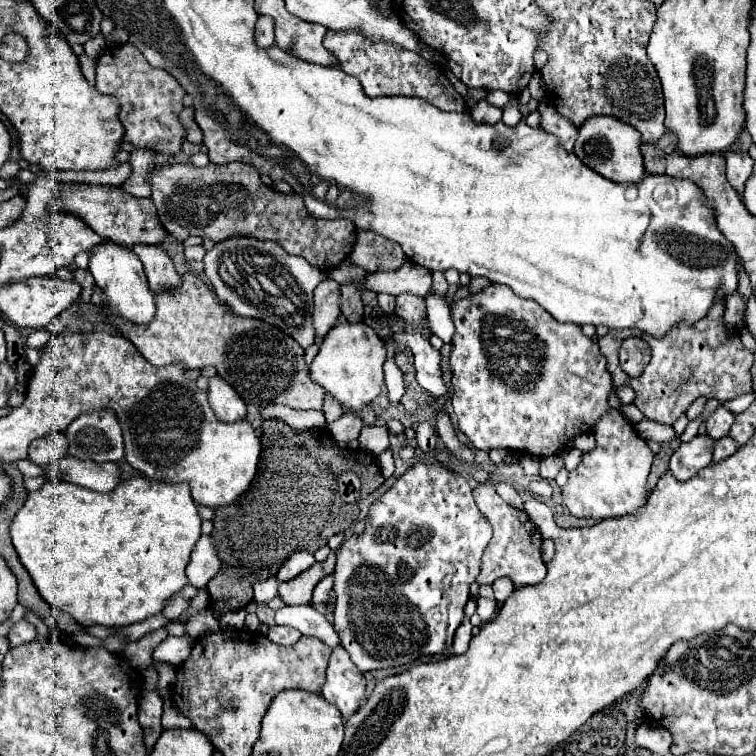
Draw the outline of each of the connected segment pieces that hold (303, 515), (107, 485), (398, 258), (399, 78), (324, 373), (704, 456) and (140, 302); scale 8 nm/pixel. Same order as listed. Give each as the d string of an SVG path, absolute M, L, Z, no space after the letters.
M270 418L270 420L266 420L266 422L262 424L262 436L260 436L260 440L262 440L262 456L260 456L260 462L258 462L258 472L256 472L254 484L250 484L250 488L248 488L242 496L238 496L238 500L236 500L234 504L228 504L228 508L216 508L216 510L214 510L214 520L212 520L212 522L214 522L214 532L212 532L212 538L214 538L218 556L220 556L220 560L222 560L222 568L220 568L218 576L214 576L214 580L210 580L210 584L206 586L206 590L208 590L208 594L210 594L210 604L212 604L212 608L214 608L218 614L244 608L244 606L252 600L252 596L254 596L252 586L254 586L258 580L264 580L264 578L274 576L274 574L278 572L278 568L282 566L282 562L284 562L286 558L290 558L290 554L294 554L294 552L298 552L298 550L306 550L306 552L314 554L320 546L324 546L324 544L328 542L330 536L334 536L334 534L338 534L338 532L348 532L348 530L354 526L354 522L358 520L358 504L346 504L346 502L340 498L340 494L338 494L338 476L340 476L344 470L354 470L362 480L376 480L376 484L380 484L378 480L384 480L384 478L382 478L382 472L380 472L378 458L376 458L374 454L370 454L370 452L366 452L366 450L362 450L362 448L356 448L354 454L352 454L350 450L340 448L340 446L332 440L328 428L294 430L294 428L290 428L284 420L280 420L280 418Z
M66 456L60 460L60 466L68 482L88 490L110 492L118 486L118 482L122 482L122 470L116 462L90 462Z
M370 230L358 232L358 240L350 254L350 262L364 268L366 272L394 270L402 266L404 260L406 256L398 244L392 244L384 236L378 236Z
M328 30L322 44L340 60L340 68L346 74L352 74L354 78L360 80L364 94L370 98L418 96L444 112L466 110L464 98L456 92L450 80L446 80L446 74L440 72L442 68L434 62L422 60L418 52L406 52L404 48L394 48L394 44L370 44L370 40L362 40L358 32L330 32Z
M340 322L322 340L320 352L310 364L310 380L320 384L344 408L360 410L370 404L384 388L382 364L386 360L386 346L380 336L364 322Z
M696 436L690 442L682 442L670 458L670 472L678 480L688 480L702 468L712 464L714 440L710 436Z
M110 240L96 244L90 250L90 264L88 270L92 272L96 286L100 286L106 294L106 306L120 318L132 320L136 324L148 324L154 318L154 294L148 288L142 262L130 248L122 248Z

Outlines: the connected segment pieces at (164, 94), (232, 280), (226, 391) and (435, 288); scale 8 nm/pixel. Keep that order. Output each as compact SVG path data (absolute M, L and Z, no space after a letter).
M114 44L104 48L106 52L102 52L96 60L96 88L102 94L114 96L120 102L120 122L126 128L124 140L134 144L134 148L150 148L154 152L170 152L176 154L182 148L182 140L184 140L184 128L180 124L180 112L184 108L182 98L186 94L186 90L174 80L174 76L170 76L166 70L162 68L152 68L146 58L142 56L142 52L138 52L138 48L134 48L134 44Z
M230 238L218 242L204 256L204 272L214 286L214 292L224 300L234 314L266 320L290 334L302 348L314 342L312 328L312 292L328 274L310 266L300 256L290 256L274 242L256 238Z
M222 376L210 378L208 388L208 400L212 410L220 420L242 420L246 418L246 404L240 400L240 396L222 380Z
M434 272L432 274L432 286L430 286L430 290L428 290L428 294L436 294L436 296L446 296L446 290L448 290L448 282L446 282L446 278L444 278L444 274L442 272Z

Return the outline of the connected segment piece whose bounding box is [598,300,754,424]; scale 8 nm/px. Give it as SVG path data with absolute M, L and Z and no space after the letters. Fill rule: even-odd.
M718 300L718 304L710 308L710 314L698 320L698 324L682 324L682 328L674 328L674 332L668 332L662 338L646 336L646 332L638 332L638 328L626 328L610 330L606 336L598 338L598 346L608 358L614 386L628 386L636 392L634 406L644 414L646 420L674 424L700 396L726 402L752 392L750 368L754 364L754 354L748 352L740 336L724 324L724 300ZM628 336L640 336L652 348L652 360L638 378L630 378L628 374L624 374L618 364L618 348Z

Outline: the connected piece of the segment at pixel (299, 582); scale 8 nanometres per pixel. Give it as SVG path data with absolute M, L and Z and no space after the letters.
M332 552L324 562L316 562L312 568L308 568L300 576L292 578L290 582L282 582L280 588L278 588L280 598L286 604L290 604L290 606L294 606L294 604L310 604L314 586L324 576L328 576L328 574L334 572L334 562L336 562L336 554Z

